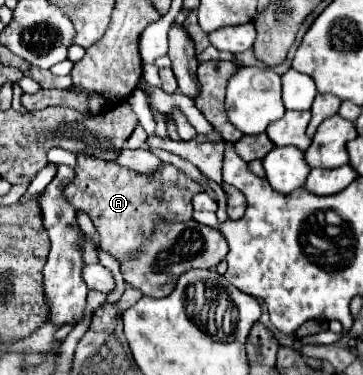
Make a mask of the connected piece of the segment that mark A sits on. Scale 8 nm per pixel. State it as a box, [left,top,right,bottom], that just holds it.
[63,152,203,262]

